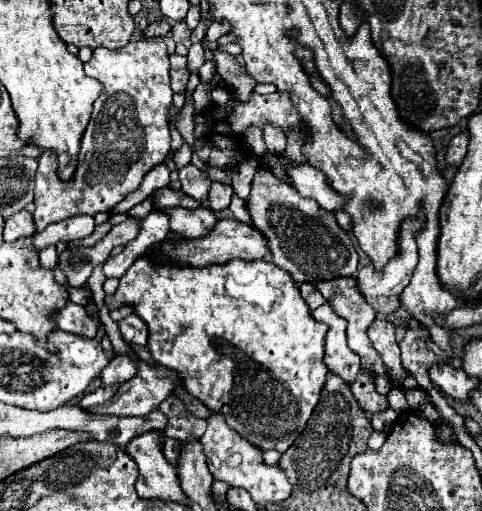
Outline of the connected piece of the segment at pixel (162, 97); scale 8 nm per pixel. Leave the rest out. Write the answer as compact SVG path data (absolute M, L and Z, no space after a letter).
M136 41L128 43L120 49L94 49L94 55L88 63L84 63L86 75L98 79L102 83L102 93L94 101L92 119L82 137L82 149L78 155L78 169L72 181L58 179L56 173L56 157L52 151L44 151L38 159L36 173L36 189L34 189L34 221L36 231L44 231L48 225L64 221L72 215L96 215L98 211L112 211L128 193L136 191L142 183L142 177L156 165L160 165L170 151L170 129L168 129L168 107L172 105L172 89L170 89L170 63L164 41Z

